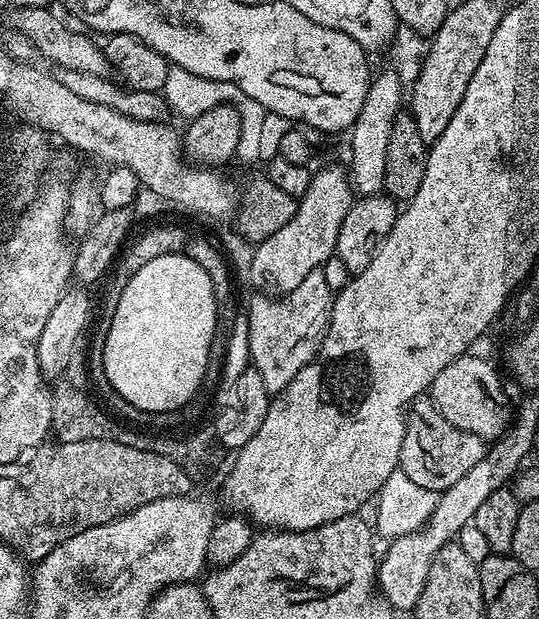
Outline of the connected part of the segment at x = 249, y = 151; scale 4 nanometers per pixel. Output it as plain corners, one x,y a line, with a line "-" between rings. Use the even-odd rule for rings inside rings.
171,65
168,78
165,79
165,86
162,89
162,96
170,108
171,106
176,108
186,116
185,118
192,118
216,105
233,104
238,110
241,120
241,140
237,144
235,155
238,160
242,159
246,162
252,162
259,158
268,113
262,104
247,96
234,83
229,83
226,80
200,78
199,75
192,74
191,71
184,70
183,67

